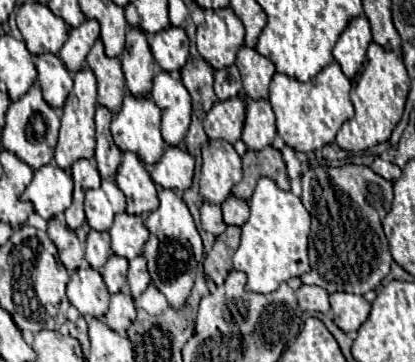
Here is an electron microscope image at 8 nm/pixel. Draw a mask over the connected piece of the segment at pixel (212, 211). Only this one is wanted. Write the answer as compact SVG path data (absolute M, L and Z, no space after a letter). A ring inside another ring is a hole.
M203 202L201 206L201 226L205 232L211 232L215 236L225 232L225 222L221 216L221 206L219 204L211 204L211 202Z

